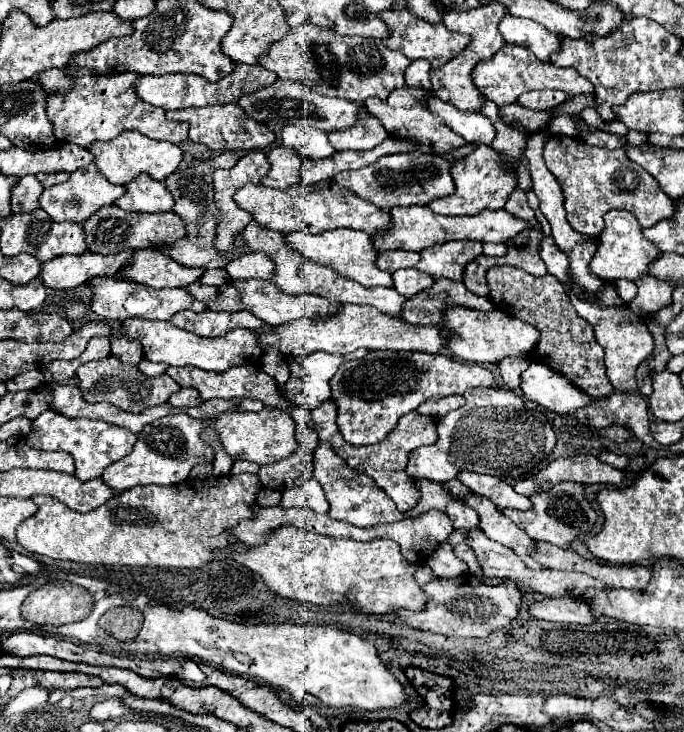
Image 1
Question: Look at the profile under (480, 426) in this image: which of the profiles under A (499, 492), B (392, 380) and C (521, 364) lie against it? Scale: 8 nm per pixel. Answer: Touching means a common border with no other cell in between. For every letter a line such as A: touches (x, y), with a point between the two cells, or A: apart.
A: touches (486, 474)
B: touches (479, 387)
C: touches (509, 388)

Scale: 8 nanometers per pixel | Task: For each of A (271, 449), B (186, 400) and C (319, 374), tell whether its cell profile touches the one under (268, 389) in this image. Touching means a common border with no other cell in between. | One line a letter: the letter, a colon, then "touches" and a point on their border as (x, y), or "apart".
A: touches (277, 407)
B: touches (195, 389)
C: touches (288, 400)

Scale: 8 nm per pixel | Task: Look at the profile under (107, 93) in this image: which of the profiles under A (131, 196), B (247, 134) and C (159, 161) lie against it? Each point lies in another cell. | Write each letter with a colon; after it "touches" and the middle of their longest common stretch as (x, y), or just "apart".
A: apart
B: touches (179, 121)
C: touches (134, 130)

